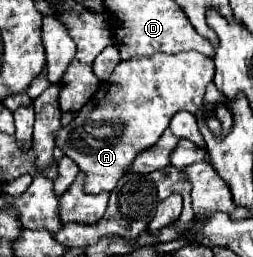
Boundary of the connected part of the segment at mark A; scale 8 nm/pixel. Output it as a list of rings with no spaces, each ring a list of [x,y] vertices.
[[[195,51],[179,53],[179,55],[165,55],[155,53],[151,57],[131,57],[127,61],[121,61],[111,77],[99,85],[99,93],[83,105],[83,109],[77,113],[77,117],[63,129],[59,129],[57,145],[65,151],[67,157],[71,157],[81,171],[87,173],[85,189],[87,193],[101,193],[101,191],[113,191],[117,181],[129,171],[133,159],[151,149],[163,131],[169,127],[171,117],[177,111],[187,109],[195,114],[203,106],[205,89],[213,81],[213,59],[205,57]]]

